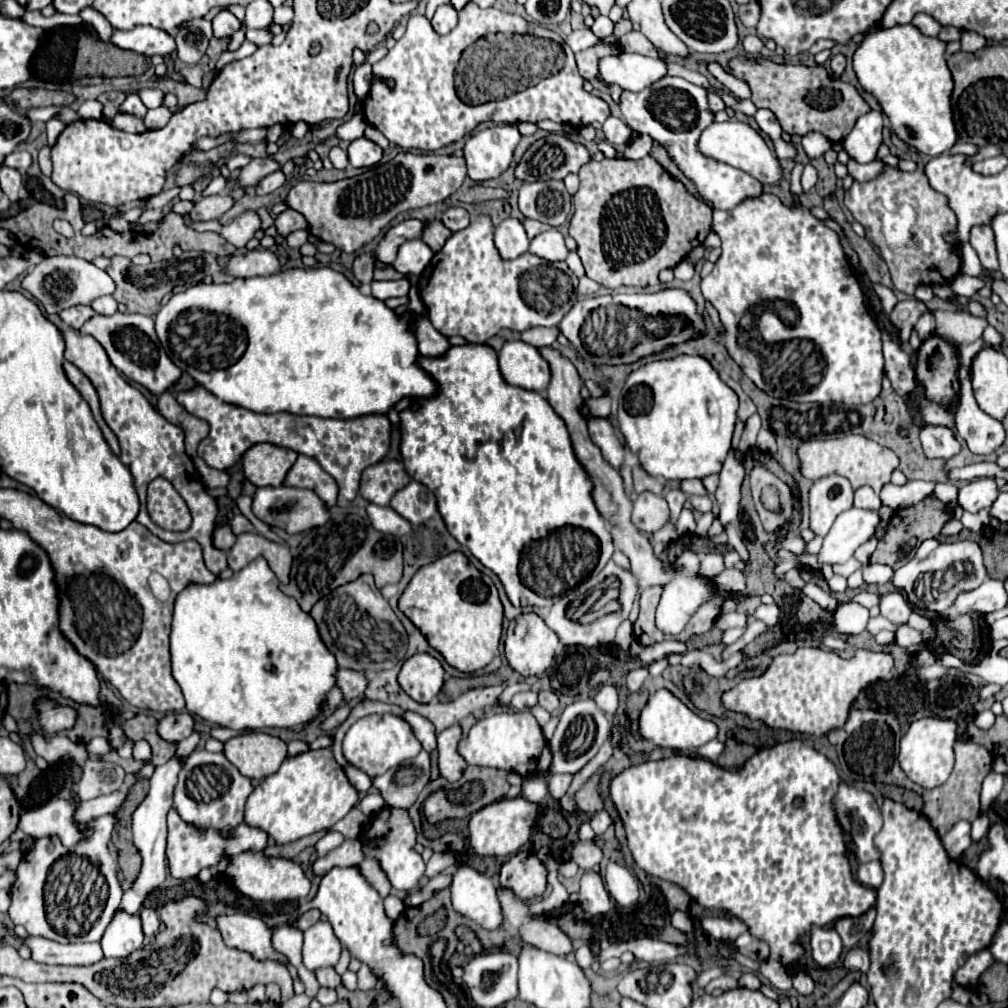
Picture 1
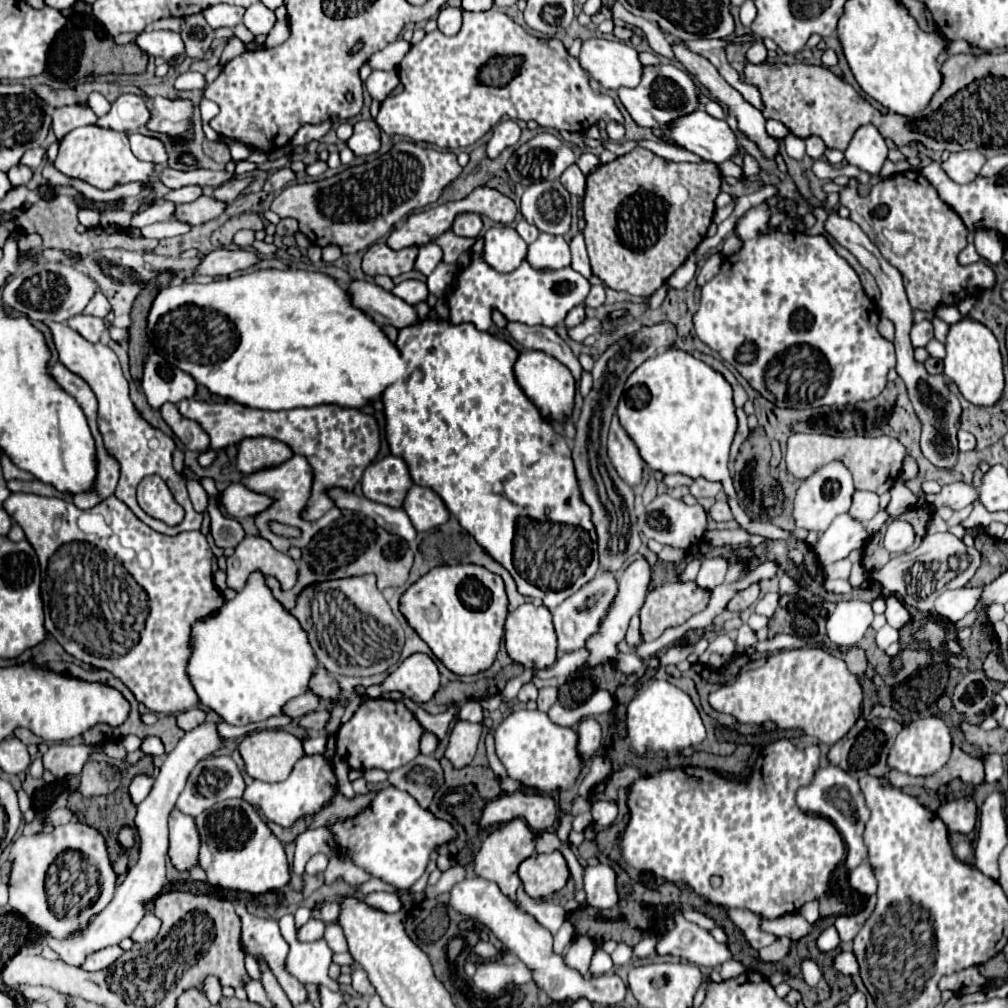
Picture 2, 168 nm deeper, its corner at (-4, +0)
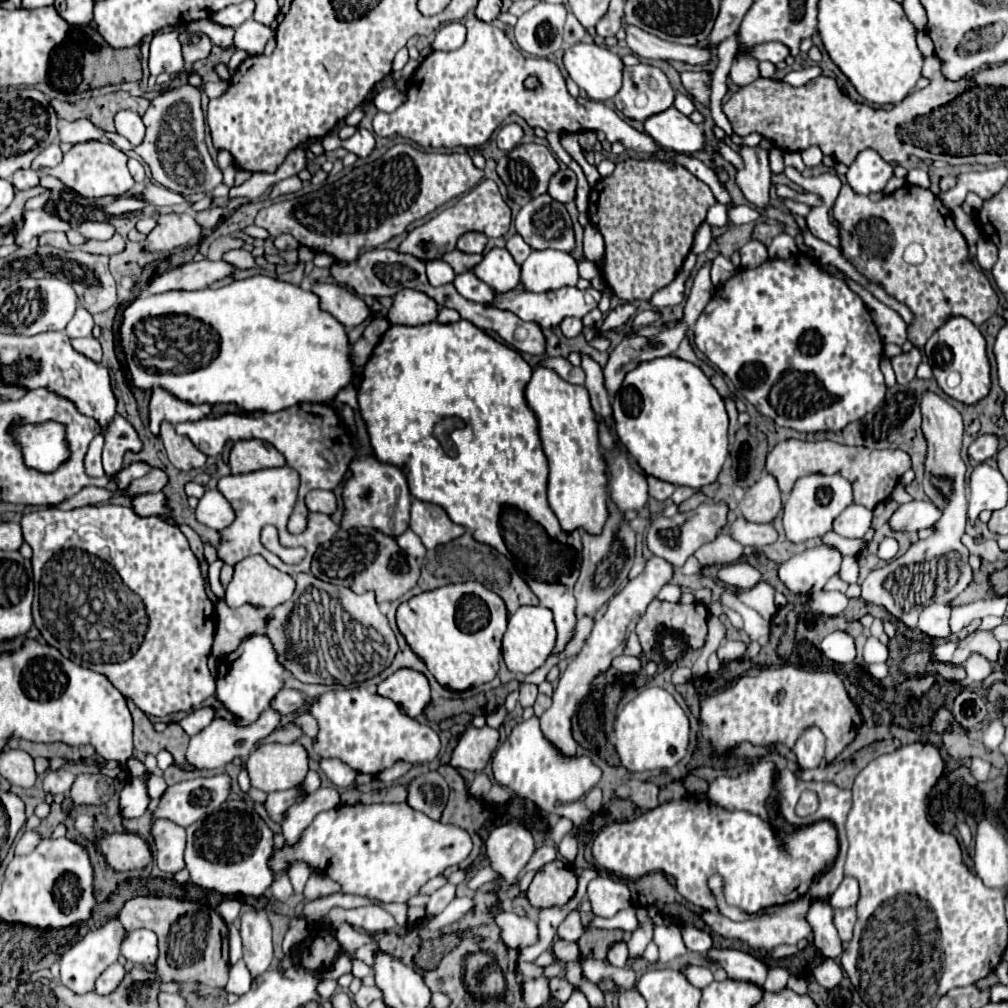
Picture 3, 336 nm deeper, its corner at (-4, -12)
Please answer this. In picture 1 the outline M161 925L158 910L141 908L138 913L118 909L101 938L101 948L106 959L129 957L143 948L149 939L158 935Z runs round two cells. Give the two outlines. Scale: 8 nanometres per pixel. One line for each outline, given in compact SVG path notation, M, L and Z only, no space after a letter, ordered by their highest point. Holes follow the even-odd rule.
M118 909L113 920L108 925L101 938L101 948L106 959L121 959L129 957L143 948L147 942L143 934L141 910L138 913L128 913L125 909Z
M141 908L141 922L143 928L143 934L146 938L153 939L155 935L158 935L159 927L161 925L160 916L158 910L152 908Z

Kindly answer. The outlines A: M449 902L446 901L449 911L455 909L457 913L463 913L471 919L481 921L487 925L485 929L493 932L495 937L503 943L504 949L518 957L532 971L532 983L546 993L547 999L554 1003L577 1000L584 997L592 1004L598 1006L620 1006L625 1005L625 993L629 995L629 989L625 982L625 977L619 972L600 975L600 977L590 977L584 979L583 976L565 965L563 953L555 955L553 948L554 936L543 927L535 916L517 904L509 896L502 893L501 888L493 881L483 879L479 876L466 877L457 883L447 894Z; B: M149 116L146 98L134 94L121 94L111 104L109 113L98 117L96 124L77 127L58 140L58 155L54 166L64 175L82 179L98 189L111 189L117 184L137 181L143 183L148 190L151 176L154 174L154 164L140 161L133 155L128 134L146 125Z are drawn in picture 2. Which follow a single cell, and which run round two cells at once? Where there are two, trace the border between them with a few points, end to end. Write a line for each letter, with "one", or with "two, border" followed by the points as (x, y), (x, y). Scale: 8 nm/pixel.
A: one
B: two, border (96, 124), (112, 128), (128, 133)

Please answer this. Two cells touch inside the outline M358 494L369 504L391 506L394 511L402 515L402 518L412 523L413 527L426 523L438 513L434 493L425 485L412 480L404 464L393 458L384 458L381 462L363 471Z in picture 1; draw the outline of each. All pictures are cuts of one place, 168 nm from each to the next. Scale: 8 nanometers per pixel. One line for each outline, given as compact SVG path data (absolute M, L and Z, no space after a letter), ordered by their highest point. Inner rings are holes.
M387 457L363 471L358 494L369 504L389 506L393 495L410 481L404 464Z
M414 480L393 495L389 506L412 523L413 527L426 523L438 513L434 493Z

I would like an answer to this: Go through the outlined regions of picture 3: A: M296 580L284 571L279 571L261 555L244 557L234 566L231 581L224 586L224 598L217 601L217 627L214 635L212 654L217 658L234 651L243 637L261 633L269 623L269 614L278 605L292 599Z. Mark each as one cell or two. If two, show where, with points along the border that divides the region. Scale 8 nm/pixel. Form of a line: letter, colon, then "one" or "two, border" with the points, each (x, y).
A: two, border (224, 598), (224, 601), (232, 607), (250, 602), (253, 605), (270, 611)

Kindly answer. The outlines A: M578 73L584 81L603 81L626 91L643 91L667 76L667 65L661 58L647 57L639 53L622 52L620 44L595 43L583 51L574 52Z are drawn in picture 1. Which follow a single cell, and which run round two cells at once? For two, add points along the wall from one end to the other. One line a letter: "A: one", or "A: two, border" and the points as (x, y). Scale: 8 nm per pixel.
A: two, border (622, 53), (605, 56), (599, 62), (599, 74), (602, 80)

